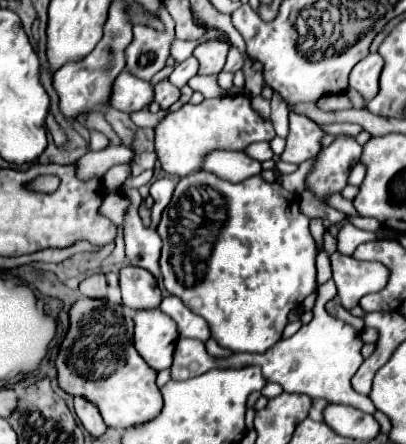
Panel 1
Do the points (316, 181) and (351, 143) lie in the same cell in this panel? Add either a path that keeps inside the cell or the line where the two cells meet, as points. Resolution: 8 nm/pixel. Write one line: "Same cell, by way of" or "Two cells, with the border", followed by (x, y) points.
Same cell, by way of (332, 164)

